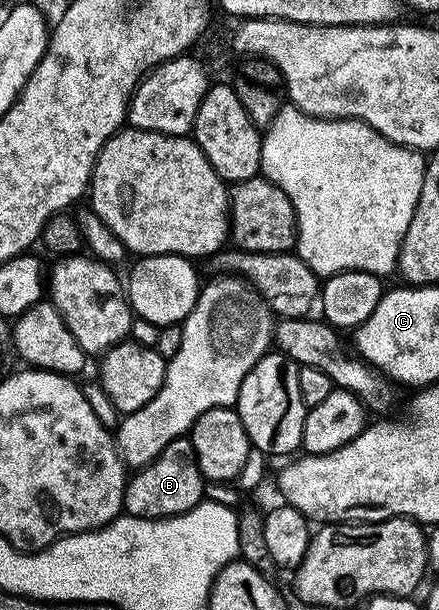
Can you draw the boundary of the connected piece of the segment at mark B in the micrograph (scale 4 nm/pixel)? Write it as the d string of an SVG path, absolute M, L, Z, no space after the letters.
M180 438L169 442L169 446L161 450L161 454L157 454L144 468L138 469L128 479L123 490L123 512L128 516L150 520L164 520L170 516L185 514L193 510L193 506L203 503L205 499L203 487L205 481L197 466L191 441Z

